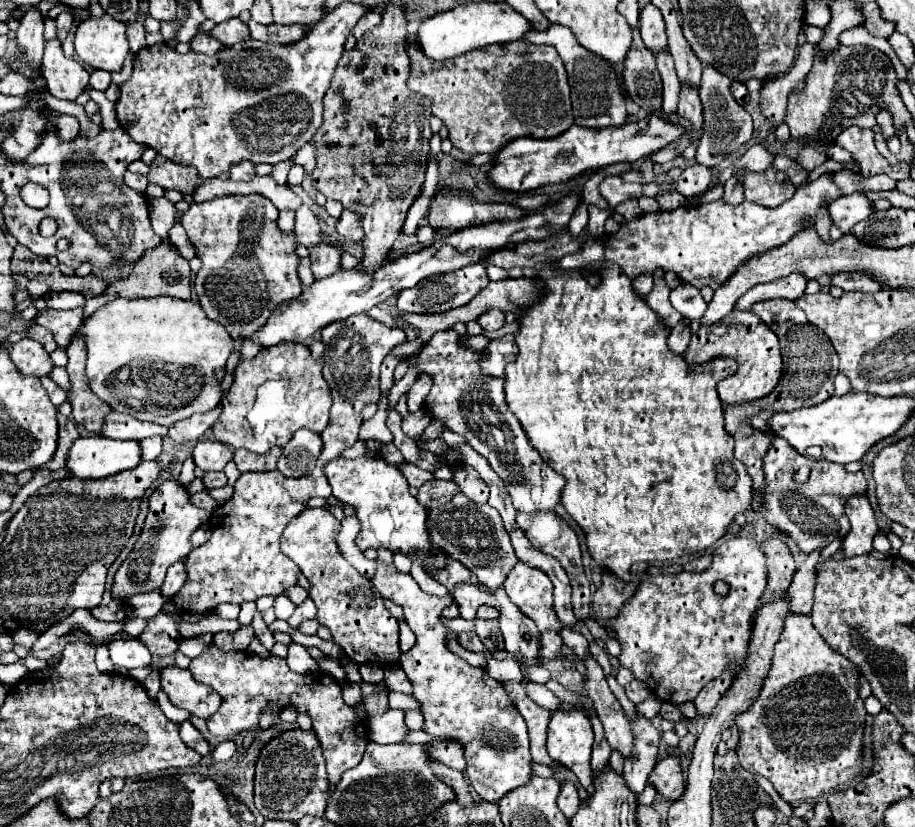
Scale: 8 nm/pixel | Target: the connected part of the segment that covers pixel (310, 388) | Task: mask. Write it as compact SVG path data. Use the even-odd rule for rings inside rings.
M282 343L272 349L262 349L252 361L244 361L238 365L234 383L222 401L222 415L214 423L212 433L220 443L226 443L232 449L242 447L252 453L266 453L270 447L284 447L302 427L314 433L322 433L328 425L330 405L332 397L328 391L328 383L322 377L322 361L312 359L310 349L302 343Z

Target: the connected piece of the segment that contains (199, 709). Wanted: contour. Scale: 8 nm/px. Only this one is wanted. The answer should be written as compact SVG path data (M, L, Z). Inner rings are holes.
M166 667L160 673L162 689L166 689L172 705L186 709L190 715L208 719L214 715L222 703L220 695L210 689L208 685L202 685L194 681L192 673L188 669L178 667Z

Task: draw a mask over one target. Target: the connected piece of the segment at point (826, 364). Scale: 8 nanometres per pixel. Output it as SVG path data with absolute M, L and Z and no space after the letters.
M770 299L770 301L752 305L752 311L778 335L782 359L784 359L784 373L780 383L768 397L760 401L752 401L748 405L734 405L726 409L724 415L726 415L730 435L744 433L746 417L760 413L762 409L764 411L794 411L794 409L812 407L830 399L834 395L834 377L838 375L838 357L832 343L816 325L808 323L804 311L800 311L794 301Z

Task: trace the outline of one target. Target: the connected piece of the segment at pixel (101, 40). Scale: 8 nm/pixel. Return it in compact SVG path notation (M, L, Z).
M108 15L100 19L90 17L78 25L74 45L82 63L108 73L120 71L128 55L126 25Z

